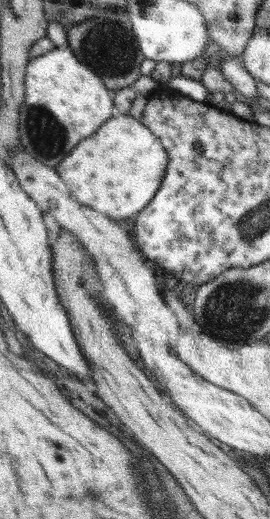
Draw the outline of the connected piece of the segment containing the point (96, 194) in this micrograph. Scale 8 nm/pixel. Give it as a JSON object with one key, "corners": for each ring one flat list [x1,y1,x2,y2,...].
{"corners":[[116,113,92,137,80,141,55,170,80,203,116,221,142,211,150,203,164,179,168,162,162,142,140,120]]}

